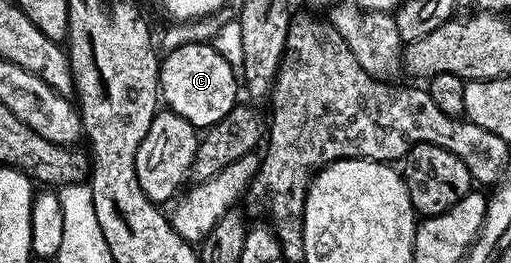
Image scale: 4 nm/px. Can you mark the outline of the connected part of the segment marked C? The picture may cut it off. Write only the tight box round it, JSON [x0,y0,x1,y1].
[160,41,238,131]

